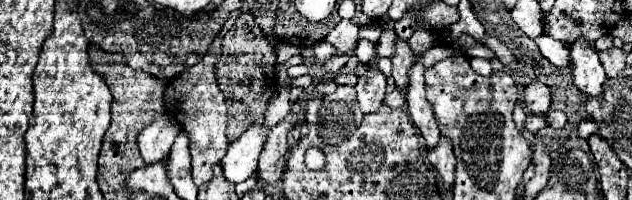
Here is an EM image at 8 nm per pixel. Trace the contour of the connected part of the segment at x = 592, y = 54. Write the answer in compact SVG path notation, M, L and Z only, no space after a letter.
M580 37L572 49L572 65L574 65L574 85L586 93L588 97L600 97L604 81L608 79L604 67L598 59L598 53Z

